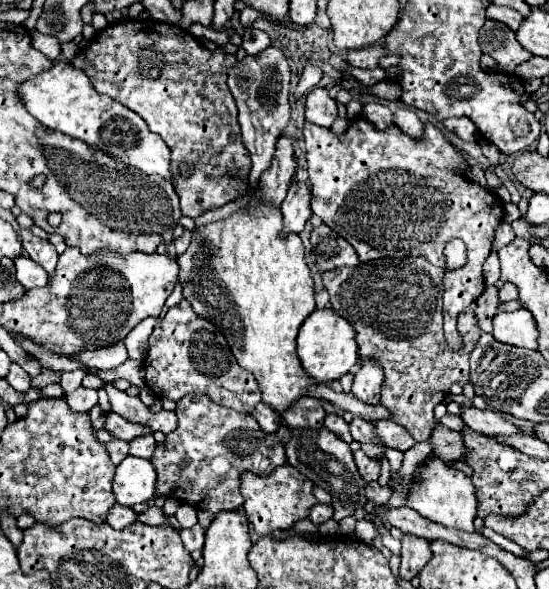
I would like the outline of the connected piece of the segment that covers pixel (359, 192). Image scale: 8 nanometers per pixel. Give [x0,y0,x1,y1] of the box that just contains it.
[305,118,501,350]

